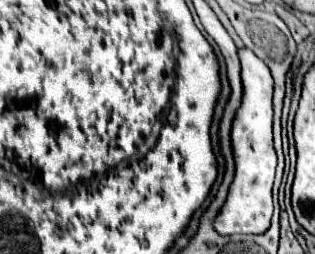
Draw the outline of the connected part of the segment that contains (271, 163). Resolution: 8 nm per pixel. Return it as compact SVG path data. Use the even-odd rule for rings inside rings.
M248 49L238 51L242 61L242 83L244 83L244 99L240 111L236 115L236 123L232 129L232 145L236 155L236 177L230 187L228 199L214 221L214 227L220 235L234 233L264 233L270 227L273 215L272 189L274 169L276 169L276 153L273 143L272 93L274 79L266 67L266 63L256 57L256 53Z

